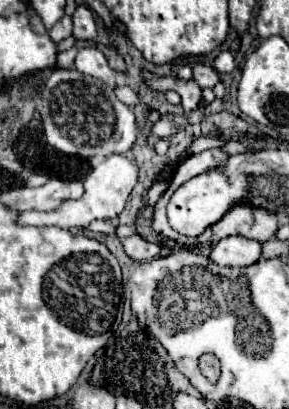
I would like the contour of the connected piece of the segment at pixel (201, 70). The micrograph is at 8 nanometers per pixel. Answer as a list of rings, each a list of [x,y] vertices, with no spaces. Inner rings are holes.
[[[196,64],[194,66],[194,80],[202,86],[202,88],[214,88],[220,82],[218,72],[212,66],[206,64]]]

